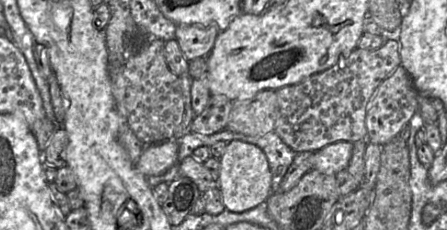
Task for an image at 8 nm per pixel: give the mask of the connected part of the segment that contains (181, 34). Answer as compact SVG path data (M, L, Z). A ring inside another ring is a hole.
M176 25L175 40L188 61L207 57L219 34L215 25Z

